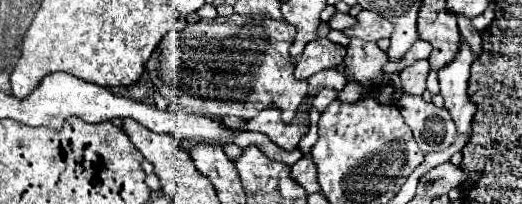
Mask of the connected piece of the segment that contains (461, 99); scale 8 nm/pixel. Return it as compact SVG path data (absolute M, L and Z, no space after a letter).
M462 43L462 49L458 51L456 59L438 71L440 95L444 97L444 107L454 117L458 137L470 133L470 123L476 113L476 107L468 97L468 77L472 61L474 55L470 55L470 47Z

